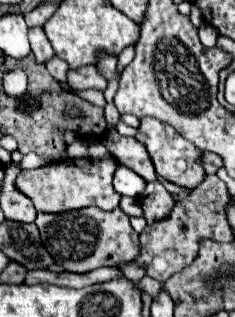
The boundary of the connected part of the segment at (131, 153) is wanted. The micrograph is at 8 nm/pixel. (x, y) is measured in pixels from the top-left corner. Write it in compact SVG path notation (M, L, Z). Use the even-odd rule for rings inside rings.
M110 130L106 134L106 138L102 140L102 144L108 148L110 154L116 156L116 160L124 166L128 166L130 170L134 170L138 176L142 176L146 182L156 180L156 172L154 172L154 164L150 162L150 156L146 152L146 148L136 140L136 138L128 138L128 136L120 136L116 130Z

